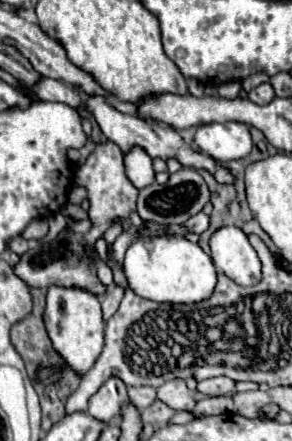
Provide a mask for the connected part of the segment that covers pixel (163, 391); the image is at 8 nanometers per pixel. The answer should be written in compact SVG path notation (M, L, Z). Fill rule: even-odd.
M174 378L158 388L158 398L166 402L174 410L192 410L196 400L192 398L190 390L186 388L186 382L180 378Z

